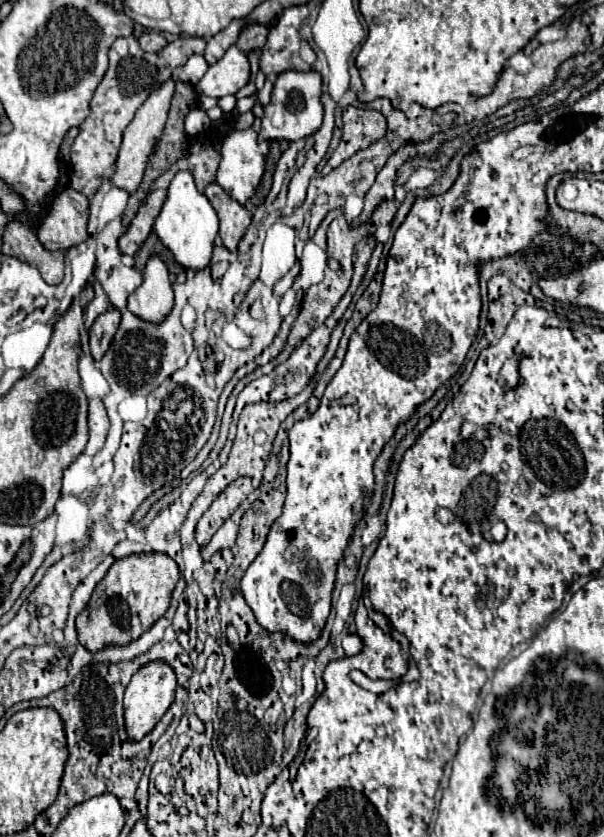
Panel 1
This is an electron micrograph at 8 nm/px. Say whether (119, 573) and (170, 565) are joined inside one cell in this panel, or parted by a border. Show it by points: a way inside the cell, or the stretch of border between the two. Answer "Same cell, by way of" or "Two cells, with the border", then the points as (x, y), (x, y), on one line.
Same cell, by way of (145, 568)

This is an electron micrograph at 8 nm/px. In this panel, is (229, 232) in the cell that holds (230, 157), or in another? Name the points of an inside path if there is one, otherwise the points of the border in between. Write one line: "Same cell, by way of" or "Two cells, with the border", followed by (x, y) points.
Two cells, with the border (215, 180), (233, 199), (235, 199), (235, 201), (238, 201), (239, 203), (241, 203), (241, 205), (247, 206)

